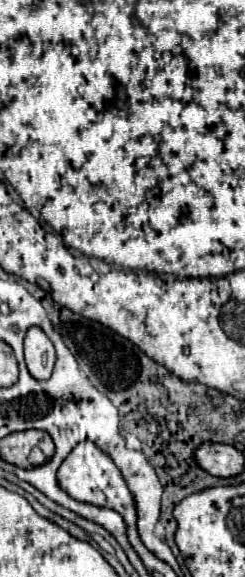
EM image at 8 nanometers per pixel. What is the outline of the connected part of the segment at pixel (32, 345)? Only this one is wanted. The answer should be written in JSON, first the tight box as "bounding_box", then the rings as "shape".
{"bounding_box":[25,327,55,379],"shape":[[[31,327],[25,337],[25,361],[33,379],[49,379],[55,365],[55,347],[51,339],[39,329]]]}

